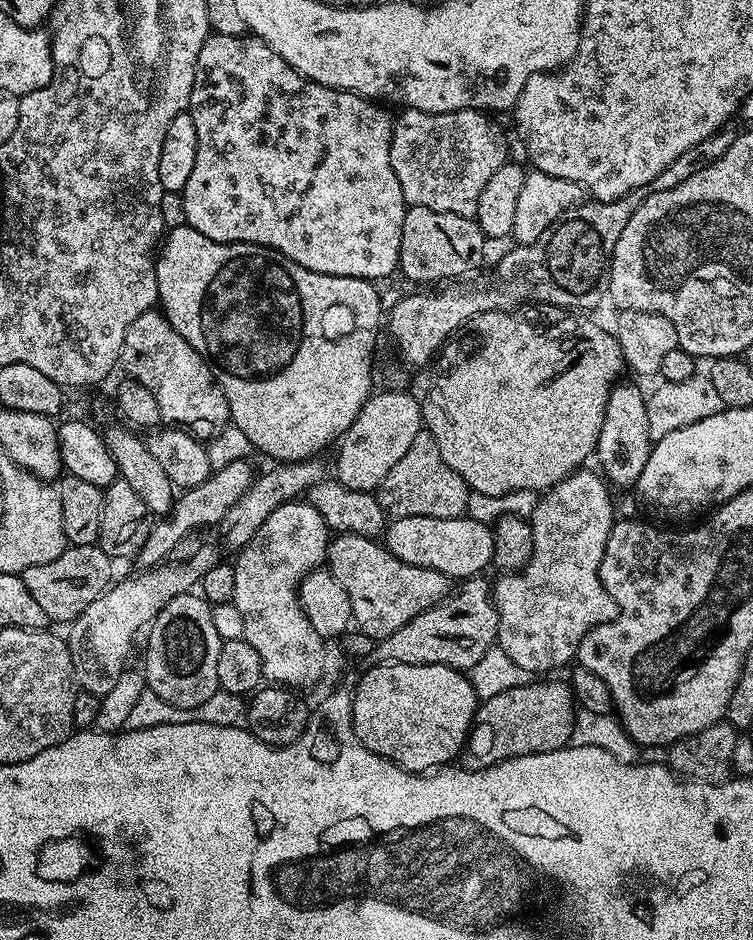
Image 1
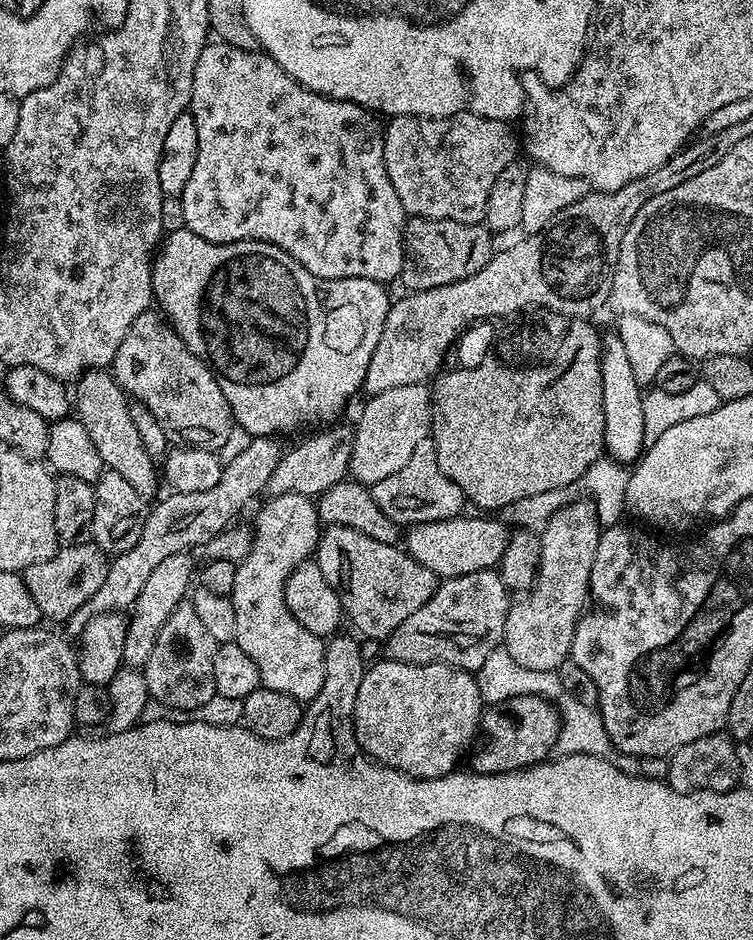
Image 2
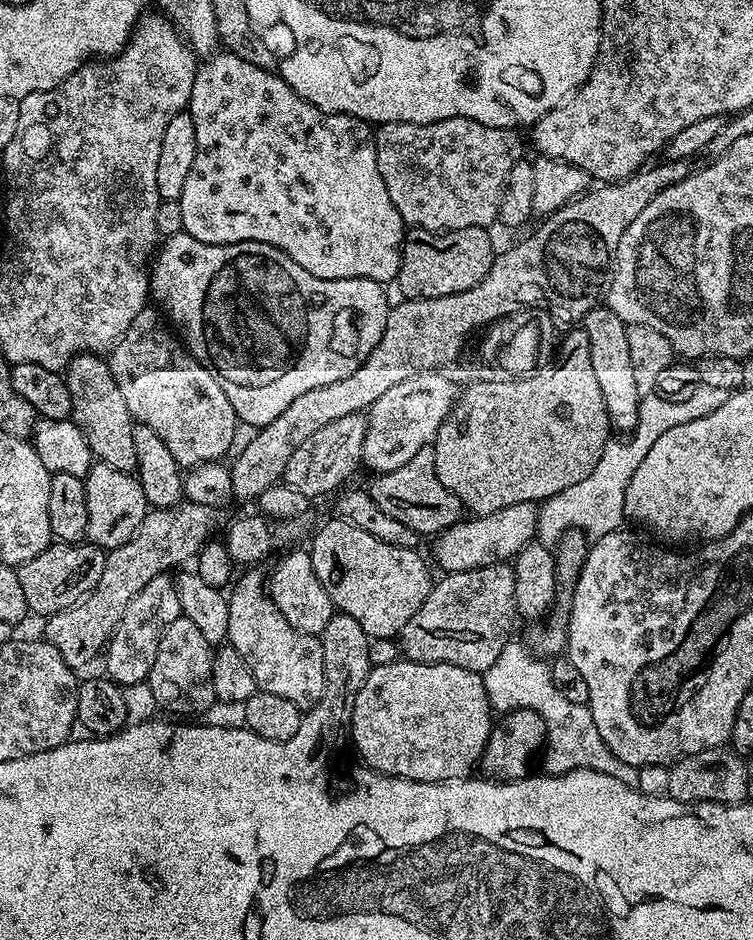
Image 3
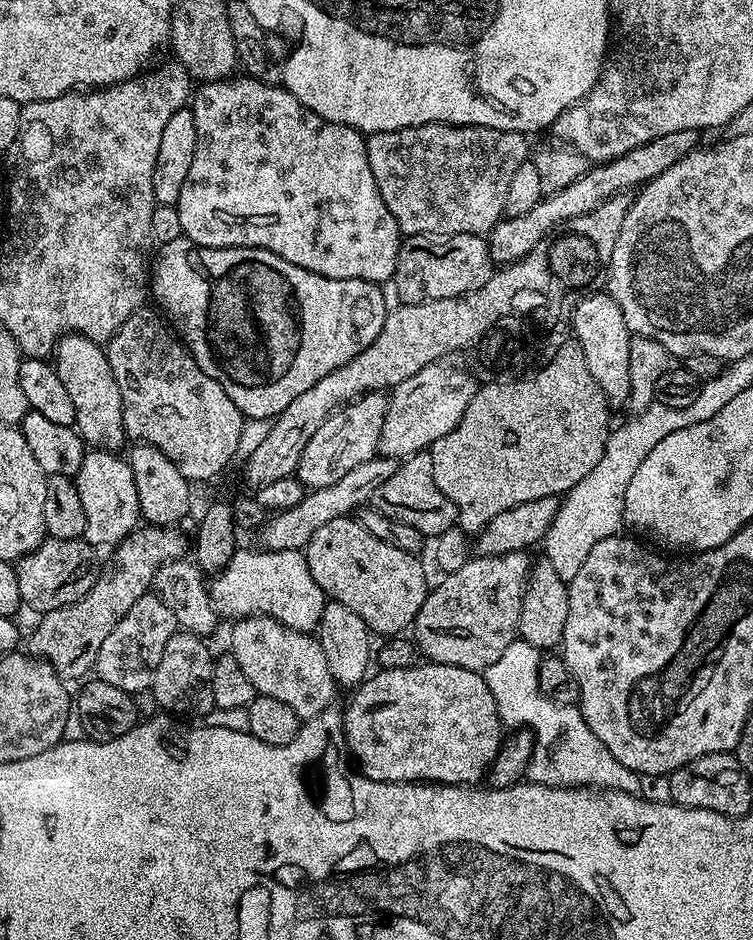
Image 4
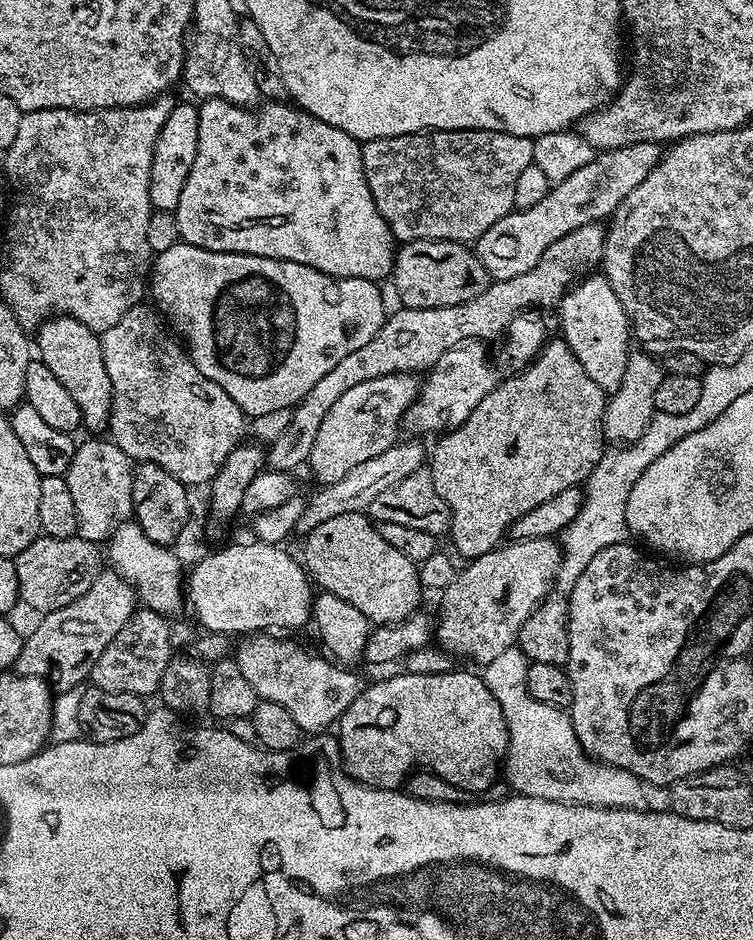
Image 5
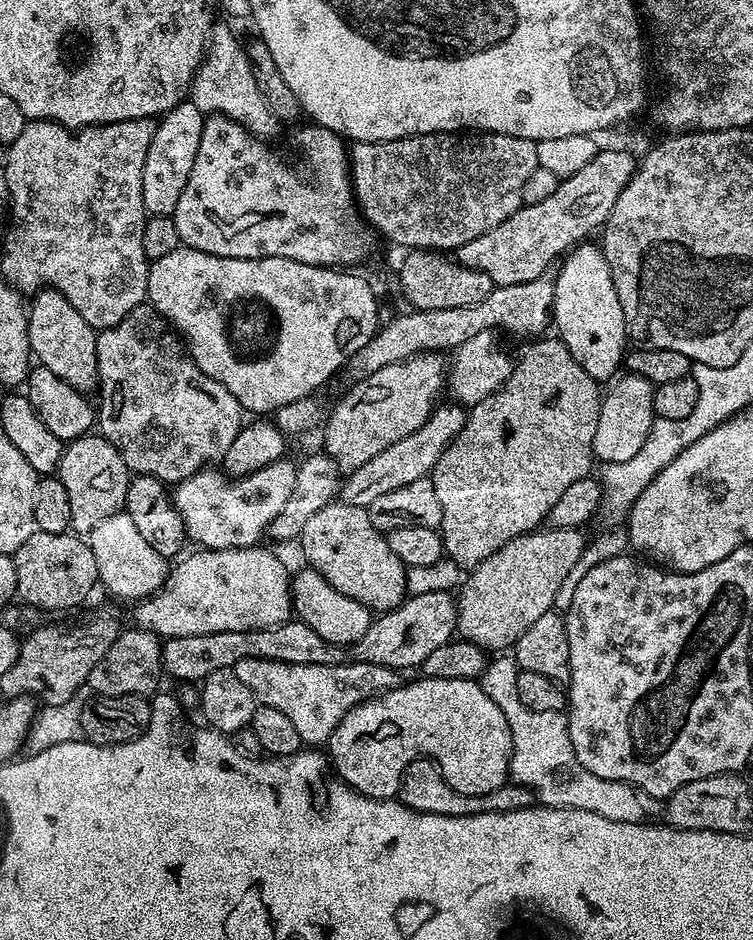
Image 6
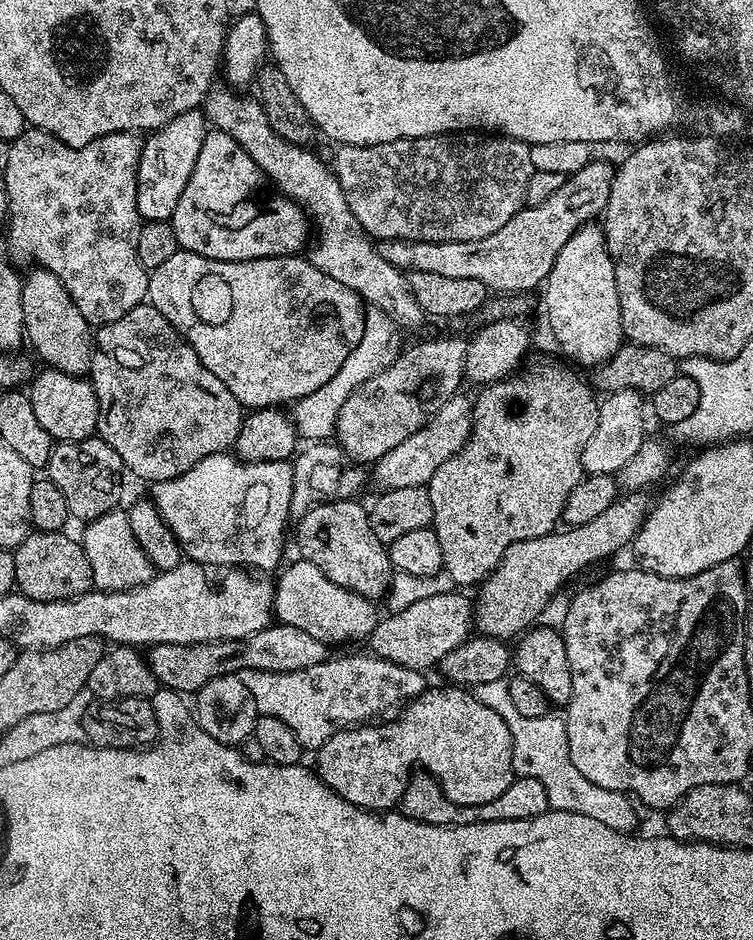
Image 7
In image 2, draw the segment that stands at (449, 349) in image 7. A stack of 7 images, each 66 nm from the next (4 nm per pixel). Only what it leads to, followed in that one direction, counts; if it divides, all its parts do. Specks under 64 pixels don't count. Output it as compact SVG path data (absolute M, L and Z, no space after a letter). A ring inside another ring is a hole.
M336 426L313 431L316 432L313 436L306 437L301 444L294 445L289 452L287 449L281 455L278 466L274 466L274 474L270 474L270 482L266 489L269 497L278 494L302 494L318 498L323 492L330 490L330 486L346 479L349 475L353 429L332 427Z

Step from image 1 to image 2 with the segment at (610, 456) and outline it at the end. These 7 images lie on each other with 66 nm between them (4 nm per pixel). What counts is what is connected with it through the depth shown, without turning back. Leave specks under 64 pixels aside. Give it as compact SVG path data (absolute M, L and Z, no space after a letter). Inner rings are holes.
M615 334L605 335L600 345L600 361L602 362L602 410L604 411L604 447L607 455L622 465L632 466L644 455L644 431L646 422L642 419L642 402L644 392L634 378L634 370L630 366L626 354L626 346L622 346L622 338Z

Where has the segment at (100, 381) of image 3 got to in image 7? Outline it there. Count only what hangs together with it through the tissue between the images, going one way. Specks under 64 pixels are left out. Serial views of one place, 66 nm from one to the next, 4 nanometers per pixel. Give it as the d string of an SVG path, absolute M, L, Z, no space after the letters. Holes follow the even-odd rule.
M36 266L29 276L23 277L22 286L22 318L24 319L24 334L27 343L44 359L43 363L50 368L57 368L71 376L84 376L92 367L92 345L94 343L94 328L86 318L82 318L82 310L74 306L66 286L50 270Z

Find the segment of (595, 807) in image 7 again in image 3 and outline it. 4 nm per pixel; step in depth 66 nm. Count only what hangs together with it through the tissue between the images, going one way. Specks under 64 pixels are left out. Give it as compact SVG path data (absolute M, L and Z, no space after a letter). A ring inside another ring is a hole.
M507 643L494 664L482 675L493 713L503 714L521 708L534 710L543 718L548 734L542 749L542 764L544 760L543 771L547 775L589 768L610 774L631 788L641 787L641 769L630 766L630 762L622 762L608 749L606 742L602 742L602 734L598 734L598 726L594 726L588 705L570 702L563 696L562 690L554 686L551 663L533 652L527 643Z

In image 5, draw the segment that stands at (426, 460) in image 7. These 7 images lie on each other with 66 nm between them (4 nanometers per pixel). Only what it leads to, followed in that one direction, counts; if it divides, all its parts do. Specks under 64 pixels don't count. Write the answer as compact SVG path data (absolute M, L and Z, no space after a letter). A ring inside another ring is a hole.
M403 442L387 448L375 458L354 466L353 469L338 482L321 485L316 497L305 505L302 518L297 524L297 531L302 534L312 532L314 529L326 522L327 519L336 518L341 514L350 514L367 511L370 502L374 502L383 490L390 489L395 483L408 478L414 470L423 467L426 460L426 448L418 442Z

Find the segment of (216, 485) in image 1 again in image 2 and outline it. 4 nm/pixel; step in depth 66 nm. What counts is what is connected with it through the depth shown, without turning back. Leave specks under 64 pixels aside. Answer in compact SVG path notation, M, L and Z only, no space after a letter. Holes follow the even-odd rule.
M253 436L250 446L246 446L242 454L226 461L218 486L210 486L210 490L198 490L198 494L172 492L165 500L157 499L157 504L151 505L146 526L142 526L142 535L138 542L134 542L130 550L111 557L106 582L98 586L94 598L85 602L66 621L66 628L73 634L79 634L94 616L100 616L103 612L123 613L131 609L142 586L146 586L146 578L150 578L158 562L170 558L170 554L199 549L229 527L237 519L235 516L259 492L263 493L267 489L270 474L274 474L274 466L278 466L282 455L282 447L280 448L278 441L276 436Z

